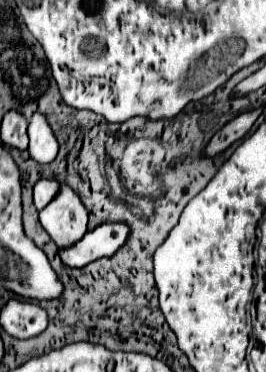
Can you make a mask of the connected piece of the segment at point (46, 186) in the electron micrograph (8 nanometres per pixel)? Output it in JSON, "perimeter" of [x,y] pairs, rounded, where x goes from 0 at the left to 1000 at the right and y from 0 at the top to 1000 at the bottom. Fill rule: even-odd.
{"perimeter":[[[211,481],[135,487],[135,497],[128,497],[128,551],[135,551],[143,567],[165,562],[195,540],[195,530],[218,519],[218,497],[226,492]]]}

